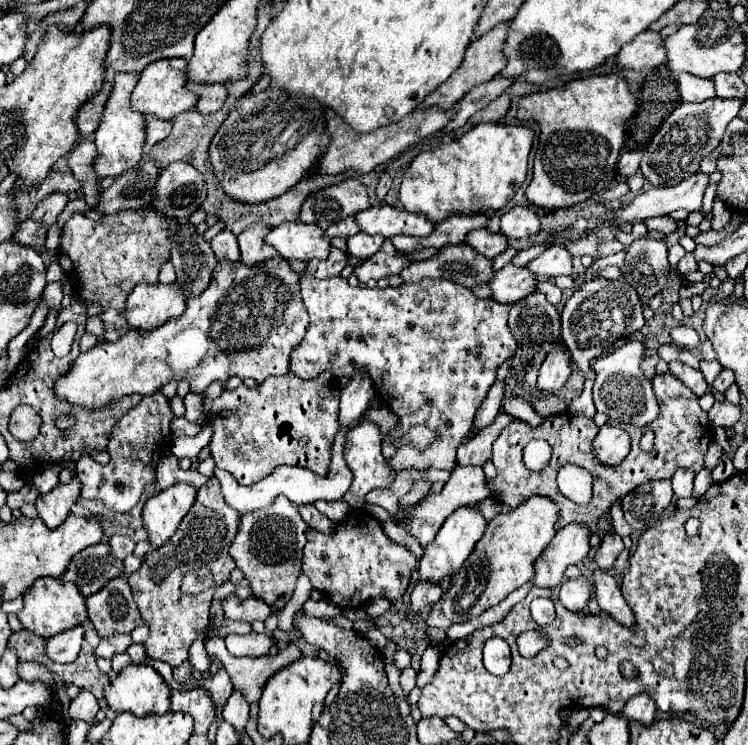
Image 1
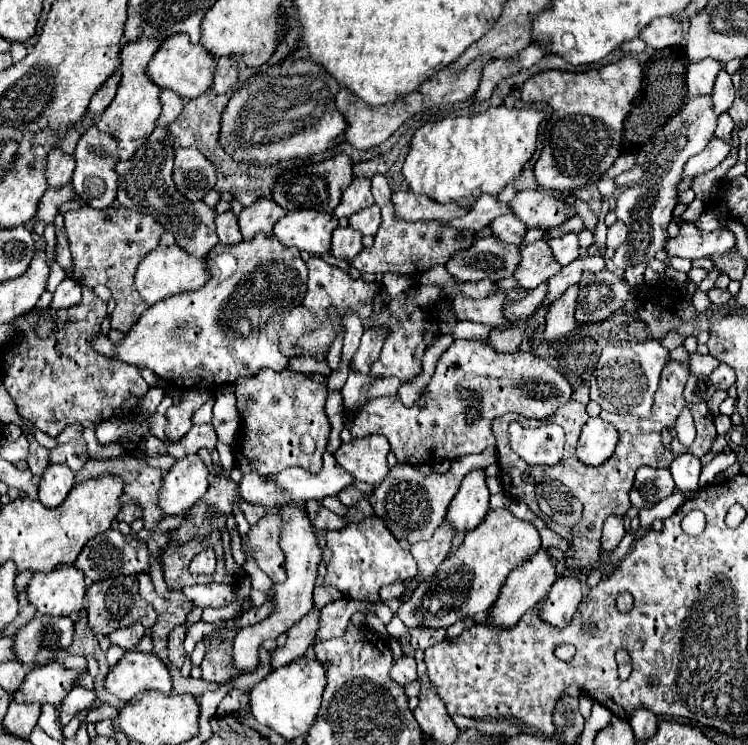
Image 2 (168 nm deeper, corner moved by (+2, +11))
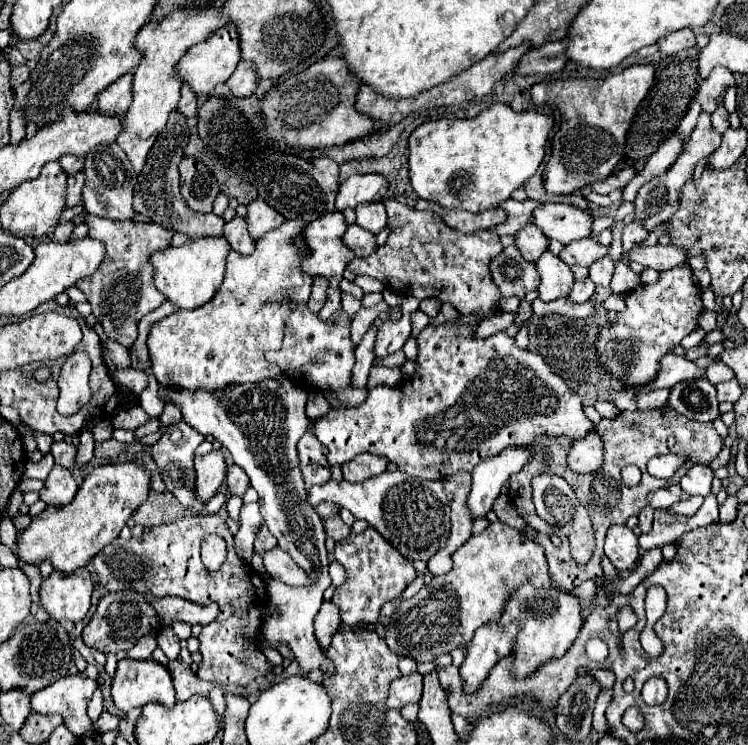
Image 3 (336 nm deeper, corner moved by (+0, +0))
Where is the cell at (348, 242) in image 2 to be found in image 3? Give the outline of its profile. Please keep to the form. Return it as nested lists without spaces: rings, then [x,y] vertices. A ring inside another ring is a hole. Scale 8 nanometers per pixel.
[[[355,223],[347,227],[343,241],[347,247],[351,247],[355,251],[355,257],[367,257],[377,249],[375,235],[371,235],[371,231],[363,231],[363,227],[359,227]]]

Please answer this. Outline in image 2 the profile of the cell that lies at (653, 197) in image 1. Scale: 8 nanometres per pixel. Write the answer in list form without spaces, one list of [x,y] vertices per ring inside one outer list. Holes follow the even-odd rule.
[[[713,138],[703,152],[699,152],[697,156],[693,156],[687,164],[685,164],[685,172],[683,172],[683,178],[697,178],[709,170],[713,170],[717,164],[721,164],[725,160],[725,156],[729,154],[731,146],[729,142],[723,142],[723,140],[717,140]]]

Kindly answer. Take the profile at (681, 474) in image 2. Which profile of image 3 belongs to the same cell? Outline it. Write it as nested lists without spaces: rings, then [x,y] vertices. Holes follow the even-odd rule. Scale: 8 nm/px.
[[[693,465],[689,473],[681,479],[681,487],[687,495],[701,495],[707,497],[711,491],[711,481],[713,481],[713,469],[707,465]]]

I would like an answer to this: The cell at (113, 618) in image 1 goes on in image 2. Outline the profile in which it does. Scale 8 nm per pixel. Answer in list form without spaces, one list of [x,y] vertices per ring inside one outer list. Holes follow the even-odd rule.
[[[119,576],[109,580],[93,582],[87,588],[87,614],[89,614],[89,628],[95,634],[111,634],[117,628],[131,626],[135,622],[141,622],[145,628],[151,628],[157,614],[151,604],[147,604],[139,592],[137,592],[137,578],[135,576]]]

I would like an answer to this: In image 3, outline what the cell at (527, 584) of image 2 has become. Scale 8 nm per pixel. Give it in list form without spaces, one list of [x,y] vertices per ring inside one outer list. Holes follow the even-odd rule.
[[[489,623],[475,631],[471,643],[467,645],[465,659],[459,667],[465,693],[477,691],[487,679],[491,667],[495,667],[499,659],[511,653],[517,631],[519,623],[511,623],[509,627],[501,627],[499,623]]]

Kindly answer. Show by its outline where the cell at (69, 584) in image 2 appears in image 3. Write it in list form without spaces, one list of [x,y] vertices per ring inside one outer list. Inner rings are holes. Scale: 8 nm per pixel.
[[[85,567],[73,571],[71,575],[63,575],[61,571],[53,571],[41,585],[41,603],[43,609],[51,613],[57,621],[81,621],[91,607],[93,581]]]

